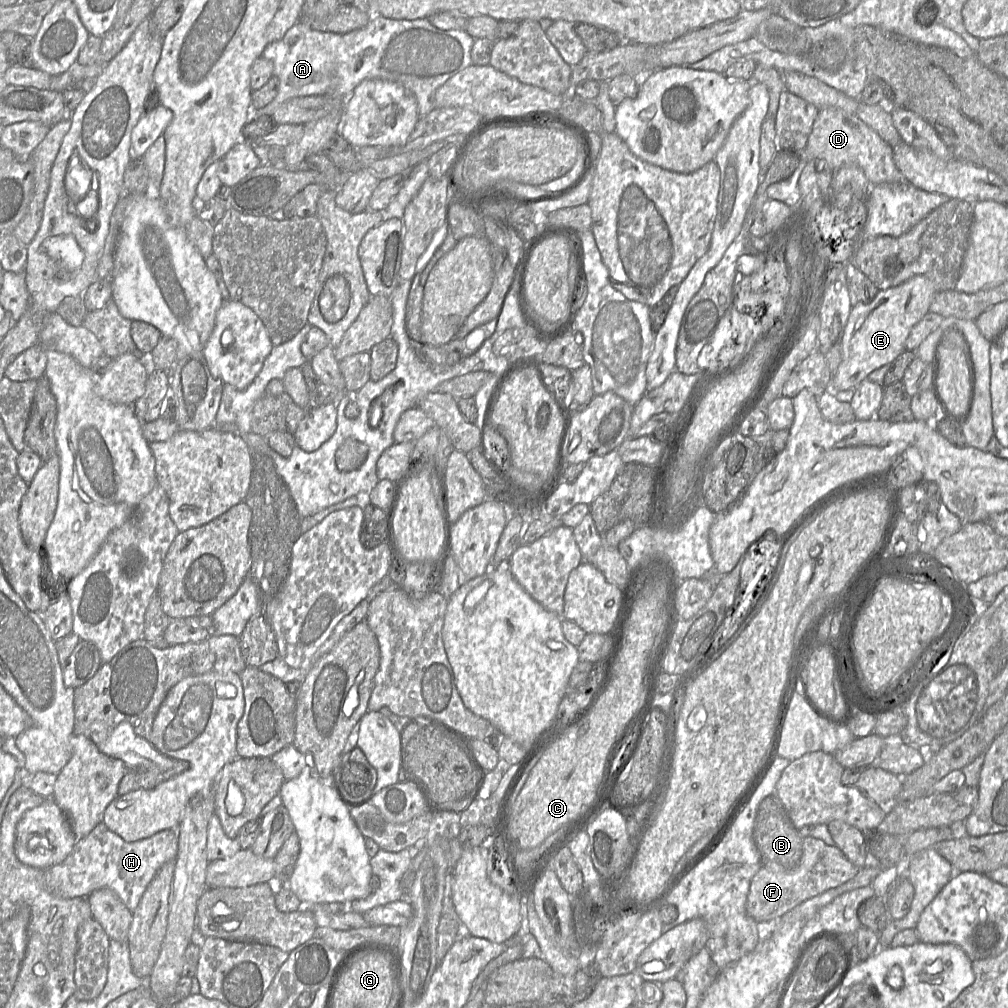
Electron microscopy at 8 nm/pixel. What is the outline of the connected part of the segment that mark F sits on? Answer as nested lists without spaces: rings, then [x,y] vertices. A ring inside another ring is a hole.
[[[805,836],[803,853],[796,868],[787,871],[773,871],[762,866],[753,877],[746,902],[747,913],[764,931],[796,906],[848,882],[860,870],[836,845],[830,846],[820,839]]]

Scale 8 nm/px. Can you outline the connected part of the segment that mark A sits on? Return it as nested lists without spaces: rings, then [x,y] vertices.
[[[371,13],[371,18],[365,27],[344,34],[331,31],[316,30],[309,27],[303,21],[299,21],[288,29],[283,39],[270,43],[264,48],[262,55],[266,59],[270,60],[274,65],[273,75],[277,76],[279,79],[279,91],[271,103],[261,109],[254,110],[254,112],[257,114],[267,114],[271,116],[274,110],[276,110],[282,103],[292,98],[301,96],[337,95],[342,97],[348,97],[362,81],[380,79],[399,83],[407,88],[409,91],[411,91],[417,100],[418,114],[421,118],[435,108],[434,96],[436,90],[441,85],[443,85],[450,77],[472,64],[471,49],[474,41],[475,38],[472,37],[465,30],[441,30],[432,25],[427,18],[414,20],[399,20],[387,18],[377,13]]]

